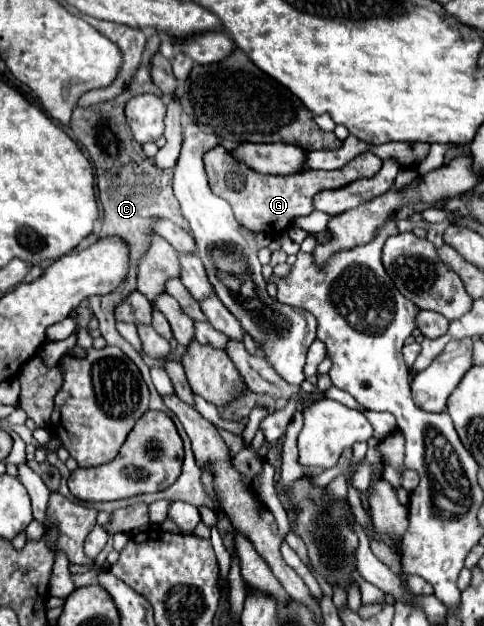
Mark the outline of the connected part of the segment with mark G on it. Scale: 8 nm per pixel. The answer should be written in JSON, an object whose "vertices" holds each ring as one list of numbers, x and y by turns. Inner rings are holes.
{"vertices":[[213,147,203,155,205,171,209,177,209,187,217,197,223,197,235,211,235,219,253,233,265,233,275,235,289,229,289,225,297,217,307,217,315,211,313,199,317,193,327,189,341,189,357,179,369,179,375,177,383,165,381,159,375,155,359,155,353,159,353,163,337,169,337,171,319,171,319,169,307,169,297,175,289,177,273,177,273,175,261,175,247,167,245,163,237,161,233,153,225,147],[243,181,243,185,241,185]]}

